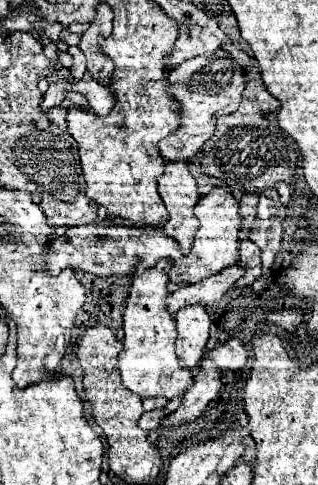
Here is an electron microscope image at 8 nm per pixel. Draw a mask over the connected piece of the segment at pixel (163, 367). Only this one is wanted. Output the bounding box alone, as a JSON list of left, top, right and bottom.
[118,260,194,400]

